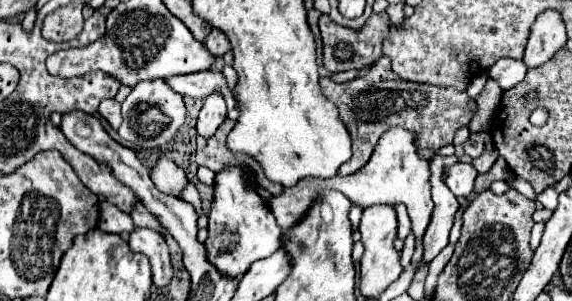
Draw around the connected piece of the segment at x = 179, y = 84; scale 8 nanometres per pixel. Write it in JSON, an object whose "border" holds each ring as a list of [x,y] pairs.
{"border":[[[199,71],[199,73],[191,73],[191,75],[169,77],[165,81],[171,89],[175,89],[175,93],[189,95],[195,99],[205,99],[211,93],[223,93],[227,110],[232,110],[236,106],[233,94],[229,91],[227,81],[221,71]]]}

